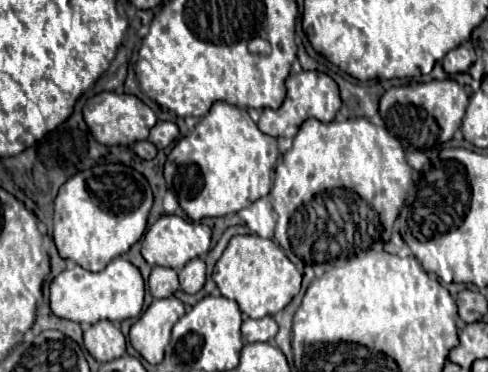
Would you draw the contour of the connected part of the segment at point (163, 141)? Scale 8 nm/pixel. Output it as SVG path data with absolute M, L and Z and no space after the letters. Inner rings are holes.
M158 121L158 123L150 129L148 141L152 141L158 149L164 149L164 147L172 145L176 137L178 137L178 127L176 127L176 123L172 123L172 121Z

